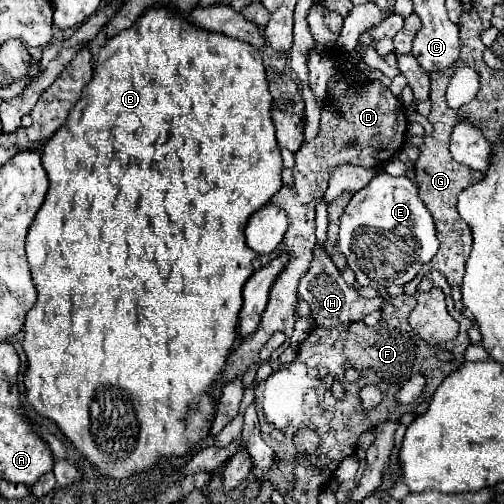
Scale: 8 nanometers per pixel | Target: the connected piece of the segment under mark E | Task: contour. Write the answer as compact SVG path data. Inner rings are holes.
M378 172L366 188L352 196L340 216L338 246L360 286L380 290L392 284L408 284L416 278L422 264L434 258L438 244L432 214L418 198L418 188L406 176L394 178L386 172Z

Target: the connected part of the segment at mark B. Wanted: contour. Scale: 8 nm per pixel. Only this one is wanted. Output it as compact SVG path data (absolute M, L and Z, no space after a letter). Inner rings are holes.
M152 6L148 8L128 30L122 30L120 34L112 36L106 40L106 44L100 48L98 52L98 60L94 62L94 74L92 80L86 84L86 88L82 90L82 98L80 102L70 110L70 116L66 120L66 124L62 128L58 128L58 132L44 144L42 148L42 166L48 174L50 180L50 188L46 192L46 200L42 204L42 208L38 210L30 230L28 230L28 238L26 238L26 256L28 256L28 264L30 264L30 272L32 272L32 284L38 292L38 302L34 304L34 308L26 314L26 322L24 322L24 350L28 356L28 370L24 374L24 384L26 384L26 400L30 402L30 406L42 416L52 420L62 434L68 438L68 442L78 450L78 454L86 456L94 468L98 472L102 472L104 476L108 476L108 480L112 484L122 484L128 476L144 472L154 468L160 460L172 460L172 458L184 458L190 454L190 448L196 448L200 444L200 440L204 436L208 436L208 426L210 426L210 418L214 418L214 402L210 402L210 382L214 382L214 378L218 378L218 374L222 372L222 366L226 364L228 352L236 340L234 334L234 326L238 326L238 310L242 308L242 288L246 284L246 280L252 276L254 268L252 268L252 260L256 258L256 254L246 246L246 238L244 238L244 228L248 218L260 210L262 206L266 206L270 202L270 198L282 188L282 158L280 158L280 146L276 142L274 136L274 124L272 124L272 96L268 92L268 80L266 80L266 70L262 64L262 56L258 52L258 48L254 48L248 42L242 40L234 40L228 38L220 32L208 32L204 28L194 26L190 20L186 20L184 14L180 14L174 8L168 6Z

